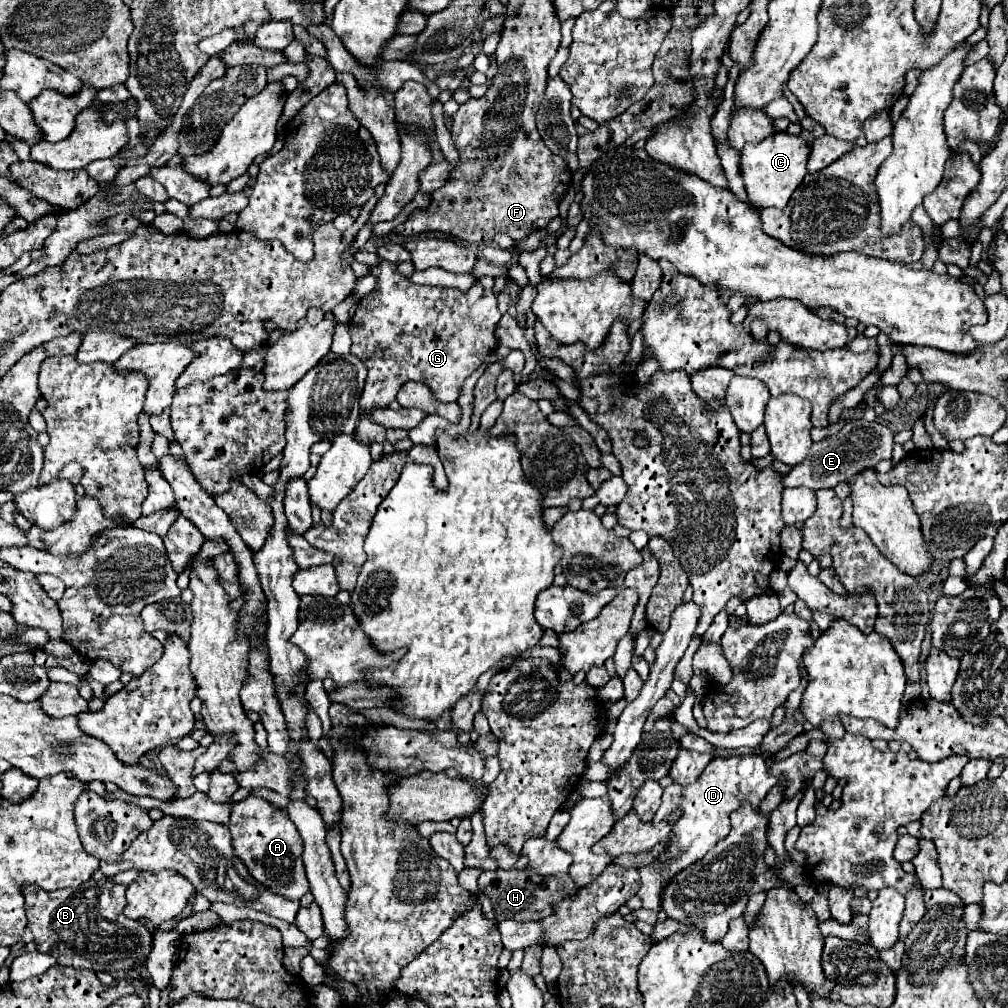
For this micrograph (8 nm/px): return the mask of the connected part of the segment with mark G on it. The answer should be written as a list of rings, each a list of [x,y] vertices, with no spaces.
[[[381,260],[377,266],[369,266],[369,272],[377,278],[377,286],[373,292],[359,300],[355,314],[349,320],[349,334],[353,340],[351,352],[361,358],[369,370],[359,400],[361,408],[387,408],[395,400],[401,386],[409,380],[429,386],[429,390],[441,402],[457,400],[463,382],[485,362],[489,352],[497,346],[495,328],[501,318],[497,310],[497,296],[491,290],[481,288],[479,282],[475,282],[465,294],[457,288],[413,284],[407,276],[397,272],[397,264],[385,260]]]

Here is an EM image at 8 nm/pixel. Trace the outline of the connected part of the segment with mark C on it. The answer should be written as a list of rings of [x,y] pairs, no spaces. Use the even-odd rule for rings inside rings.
[[[777,132],[759,144],[749,144],[741,150],[741,178],[747,190],[749,202],[763,210],[767,206],[785,208],[793,190],[801,184],[807,174],[805,158],[809,156],[809,144],[799,136],[789,136],[787,132]]]

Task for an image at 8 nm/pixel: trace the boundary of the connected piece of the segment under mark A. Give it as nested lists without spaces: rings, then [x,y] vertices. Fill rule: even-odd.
[[[249,796],[233,806],[229,832],[233,836],[235,856],[247,866],[249,874],[257,882],[287,900],[299,900],[309,892],[305,866],[301,862],[301,836],[285,810],[269,806],[269,802],[263,798]]]

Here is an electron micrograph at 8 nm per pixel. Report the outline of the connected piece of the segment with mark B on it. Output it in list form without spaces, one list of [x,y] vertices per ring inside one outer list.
[[[89,880],[77,890],[41,890],[39,886],[25,886],[27,928],[35,936],[39,952],[51,954],[59,966],[95,972],[121,972],[135,968],[151,952],[153,934],[139,922],[125,918],[125,886],[111,880]]]

